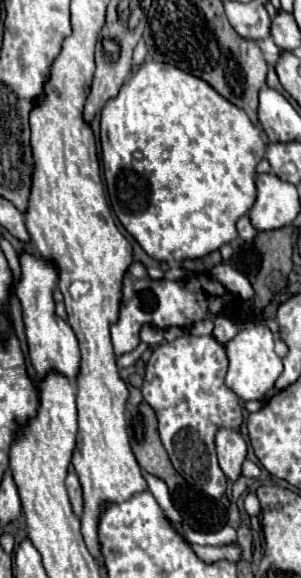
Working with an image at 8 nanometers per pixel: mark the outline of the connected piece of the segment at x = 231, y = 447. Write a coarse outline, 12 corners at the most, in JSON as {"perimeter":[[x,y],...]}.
{"perimeter":[[219,429],[219,467],[229,481],[241,477],[247,443],[239,431]]}

